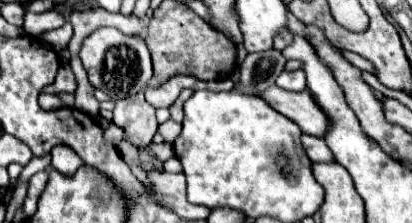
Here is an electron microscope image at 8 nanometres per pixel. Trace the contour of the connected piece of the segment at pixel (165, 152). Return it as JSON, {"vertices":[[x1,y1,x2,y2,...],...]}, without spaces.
{"vertices":[[152,143,147,148,143,150,145,153,157,154,157,158,159,160,169,160,169,158,175,158,175,148,173,148,173,144,155,144]]}

